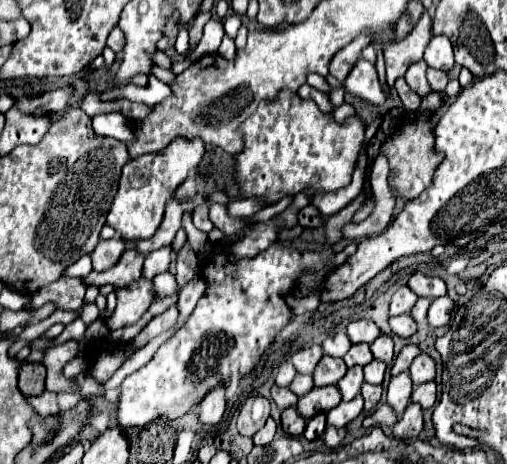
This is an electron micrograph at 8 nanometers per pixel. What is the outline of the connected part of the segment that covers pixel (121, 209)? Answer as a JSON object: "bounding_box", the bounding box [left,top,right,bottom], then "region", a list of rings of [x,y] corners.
{"bounding_box":[107,139,205,241],"region":[[[173,139],[165,149],[149,155],[141,155],[133,161],[129,161],[123,167],[119,191],[113,199],[111,211],[107,213],[107,225],[117,231],[123,239],[139,241],[149,239],[159,229],[163,221],[163,211],[167,201],[175,195],[173,191],[187,179],[189,171],[195,169],[205,153],[205,145],[201,139]]]}

